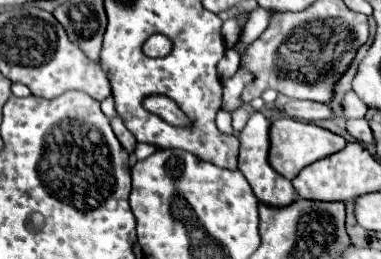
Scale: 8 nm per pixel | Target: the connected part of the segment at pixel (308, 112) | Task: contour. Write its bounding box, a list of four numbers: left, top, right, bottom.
[284,101,332,121]

